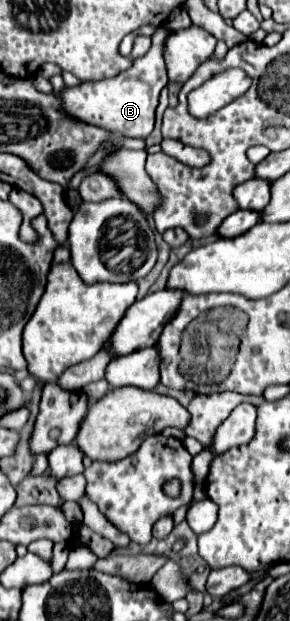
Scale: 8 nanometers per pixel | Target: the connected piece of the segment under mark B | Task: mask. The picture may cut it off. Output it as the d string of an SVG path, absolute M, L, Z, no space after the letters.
M159 27L153 35L152 46L148 54L134 60L134 66L128 68L128 72L122 72L120 76L108 78L108 80L90 80L80 82L78 86L64 86L58 96L62 100L62 112L72 116L78 122L92 124L104 130L110 130L114 134L132 136L132 138L146 138L154 128L154 112L158 106L160 90L168 84L166 66L162 60L162 50L169 31L165 27Z

